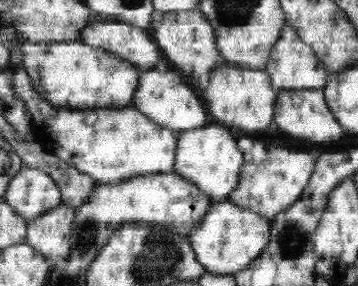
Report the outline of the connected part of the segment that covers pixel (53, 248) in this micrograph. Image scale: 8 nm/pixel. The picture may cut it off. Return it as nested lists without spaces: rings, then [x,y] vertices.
[[[63,203],[29,221],[25,241],[45,257],[67,257],[76,208]]]

